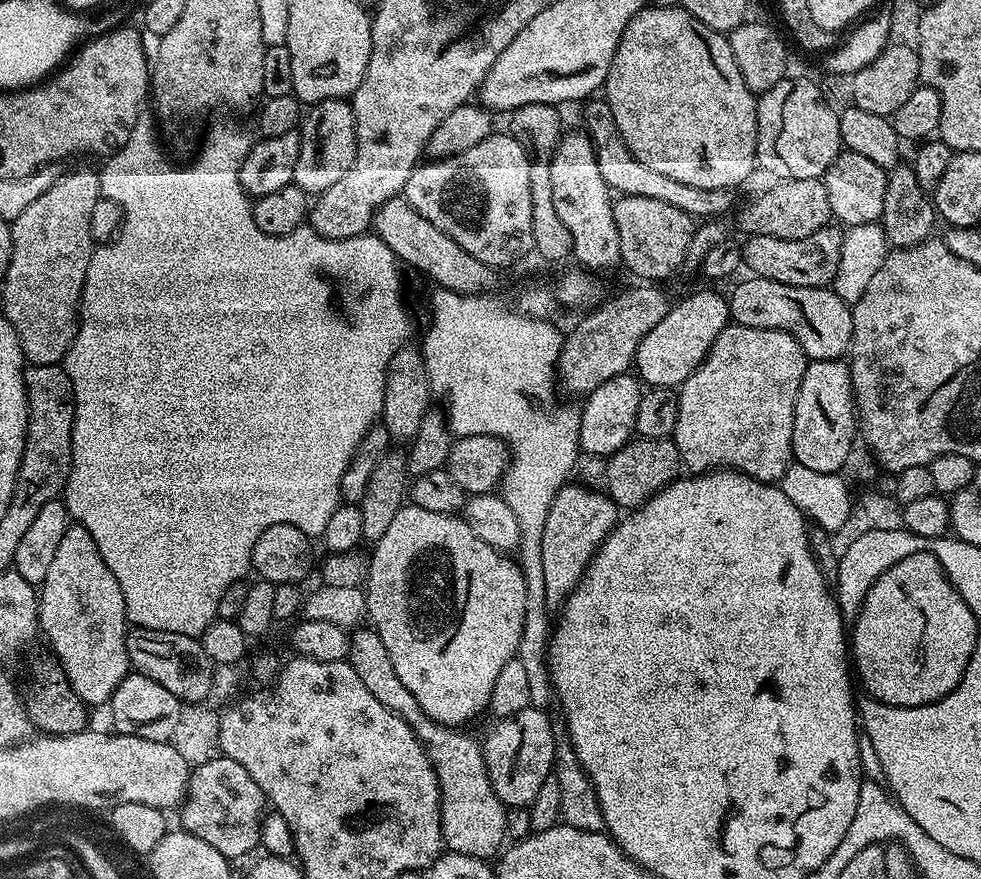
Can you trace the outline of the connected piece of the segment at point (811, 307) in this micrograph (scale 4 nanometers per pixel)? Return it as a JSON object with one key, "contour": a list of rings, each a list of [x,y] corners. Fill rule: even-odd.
{"contour":[[[752,276],[747,279],[733,290],[732,296],[727,297],[728,311],[735,323],[755,328],[782,330],[790,334],[798,342],[798,346],[802,346],[809,361],[839,360],[849,351],[852,343],[852,310],[847,302],[838,298],[838,294],[832,291],[831,287],[786,286],[782,282],[774,282],[770,278],[761,276]]]}

